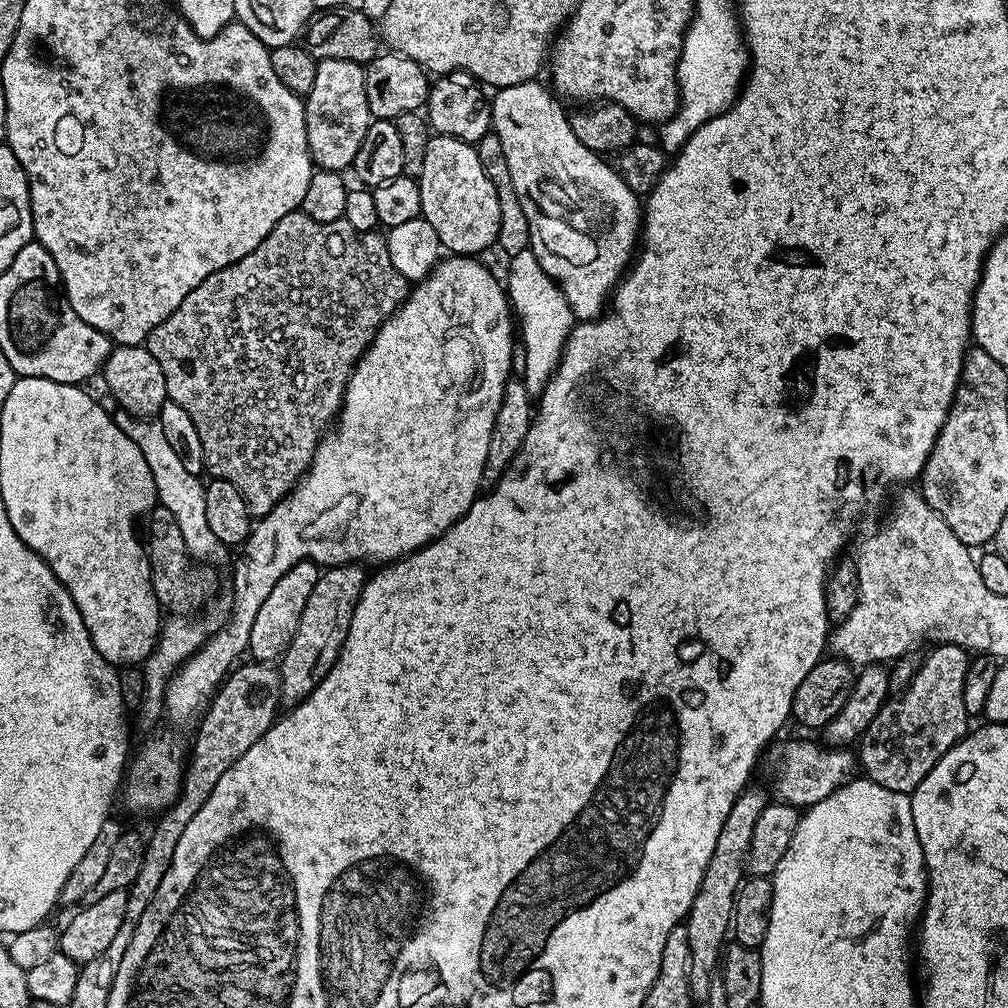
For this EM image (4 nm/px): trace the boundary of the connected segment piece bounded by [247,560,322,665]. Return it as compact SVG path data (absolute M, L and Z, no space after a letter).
M303 560L298 566L290 566L278 582L274 582L274 590L262 606L258 606L258 614L254 618L254 627L250 629L250 642L247 655L255 663L275 665L281 656L286 654L290 642L294 638L294 630L298 630L298 618L302 618L302 606L306 606L306 598L314 590L314 582L318 582L322 568L321 565Z

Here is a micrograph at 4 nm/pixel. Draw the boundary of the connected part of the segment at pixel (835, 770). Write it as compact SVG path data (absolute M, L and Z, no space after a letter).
M788 740L785 744L780 743L773 743L767 749L766 764L768 760L768 768L772 771L771 795L781 804L807 810L813 804L822 802L822 798L830 798L830 794L834 794L843 784L853 779L855 772L852 771L857 771L857 757L853 753L851 756L847 747L840 746L829 750L823 743L811 744L808 740Z

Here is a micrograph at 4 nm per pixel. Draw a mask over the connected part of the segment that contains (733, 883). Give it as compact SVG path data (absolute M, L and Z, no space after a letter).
M749 786L741 792L734 806L730 806L730 814L726 814L726 822L722 822L722 834L718 834L714 854L710 854L710 866L706 866L706 874L702 874L702 886L698 886L698 894L686 917L690 942L688 985L692 991L692 999L696 1002L706 1000L710 980L718 973L722 962L722 953L732 926L732 907L746 876L750 838L754 838L758 814L762 814L762 810L770 803L769 793L765 789L764 792L760 788Z

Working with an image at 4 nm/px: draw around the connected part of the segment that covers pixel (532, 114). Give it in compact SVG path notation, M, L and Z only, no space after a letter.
M529 82L499 89L490 100L491 131L496 132L498 142L502 142L506 166L510 166L510 182L514 182L518 202L522 202L522 211L530 222L532 252L542 270L546 270L546 274L560 285L562 294L566 294L566 302L570 302L570 310L577 321L594 320L605 311L616 285L633 263L642 236L642 204L637 193L626 186L601 153L592 152L578 142L569 113L564 113L565 105L545 88L540 82Z

